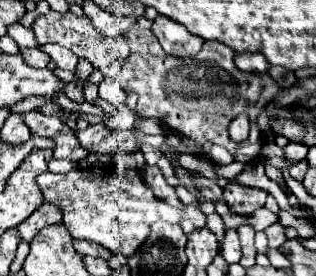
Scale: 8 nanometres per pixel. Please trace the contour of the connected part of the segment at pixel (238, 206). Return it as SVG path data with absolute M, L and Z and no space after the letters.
M229 181L225 187L225 201L237 213L253 213L257 207L265 203L267 193L255 187L245 187L237 181Z

